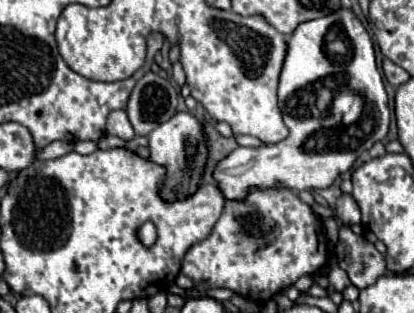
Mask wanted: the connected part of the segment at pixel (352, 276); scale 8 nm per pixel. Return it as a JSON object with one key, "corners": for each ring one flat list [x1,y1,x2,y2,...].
{"corners":[[349,226,341,228,335,254,339,266,347,270,349,280,359,290,375,284,375,280,387,272,385,256,363,236,353,234]]}

